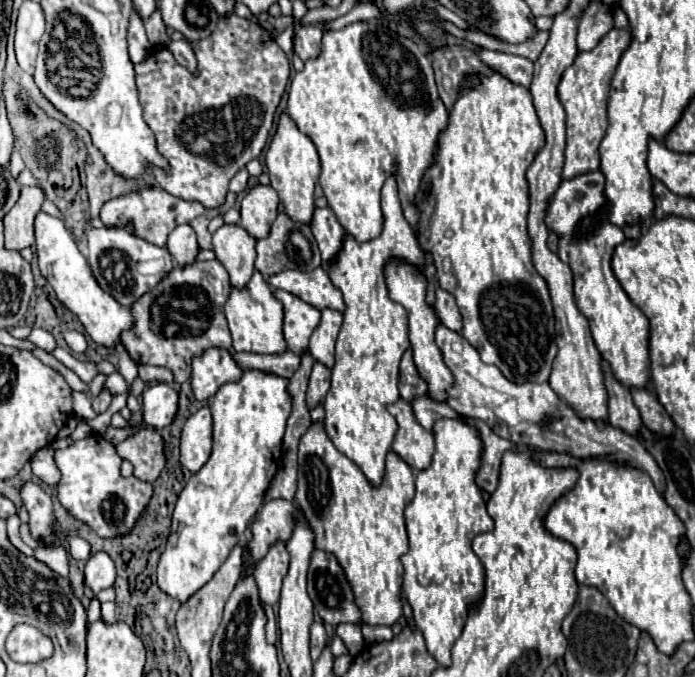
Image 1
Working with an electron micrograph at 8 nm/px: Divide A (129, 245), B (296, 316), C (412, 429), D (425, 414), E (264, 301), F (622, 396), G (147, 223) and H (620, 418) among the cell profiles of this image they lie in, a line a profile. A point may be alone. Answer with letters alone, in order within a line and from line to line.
A
B
C
D
E
F H
G

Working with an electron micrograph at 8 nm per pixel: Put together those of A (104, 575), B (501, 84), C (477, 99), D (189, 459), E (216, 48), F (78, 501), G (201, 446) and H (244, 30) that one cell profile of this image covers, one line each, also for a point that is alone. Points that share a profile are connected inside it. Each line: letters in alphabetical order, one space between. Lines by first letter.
A
B C
D G
E H
F

